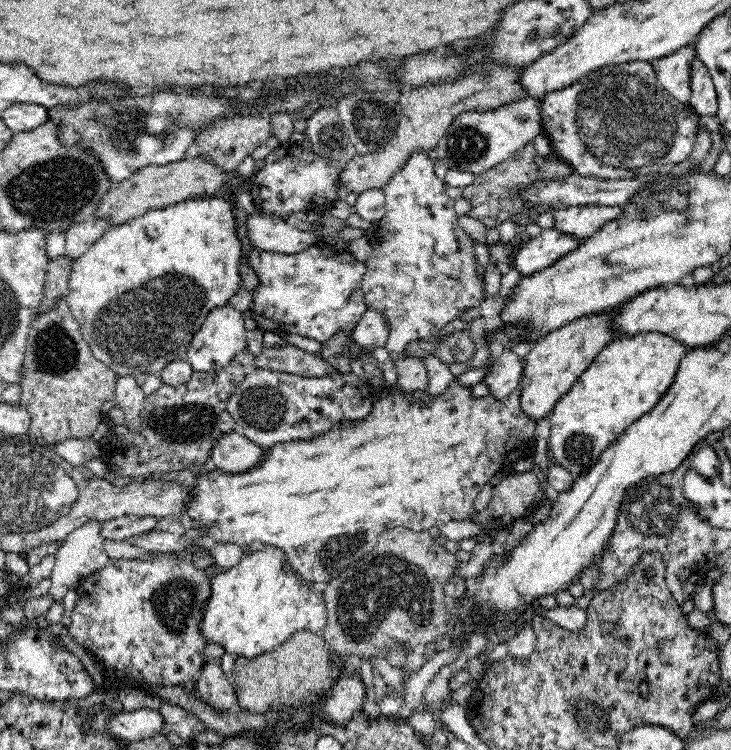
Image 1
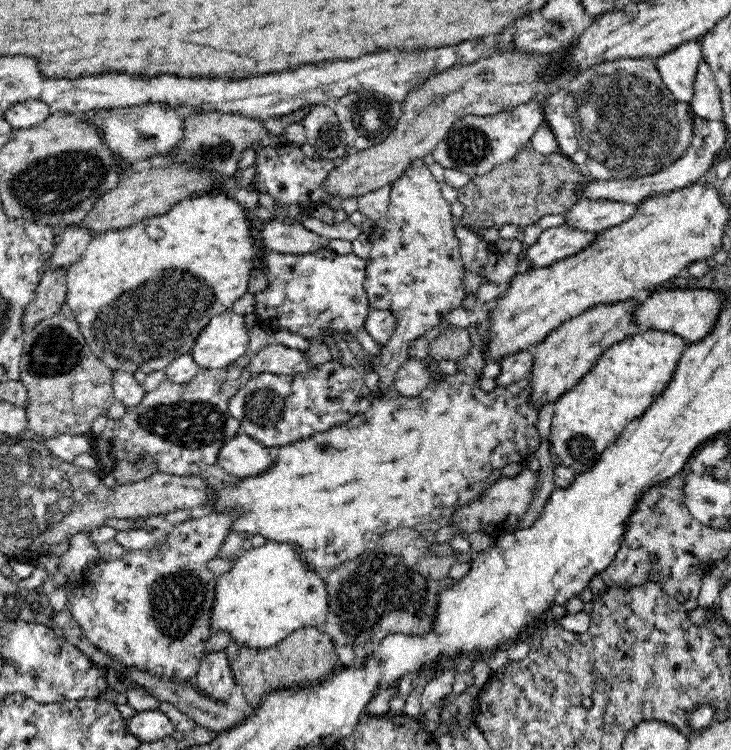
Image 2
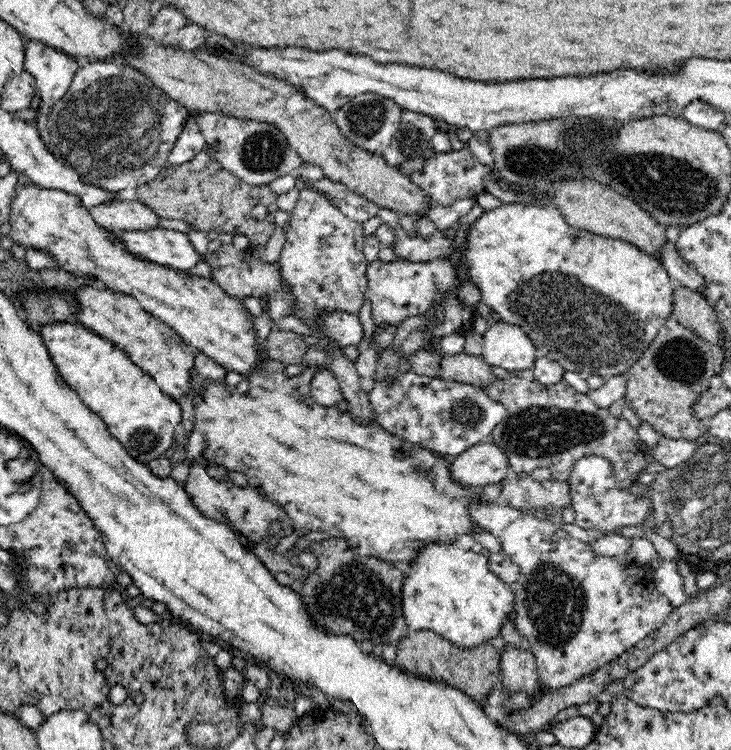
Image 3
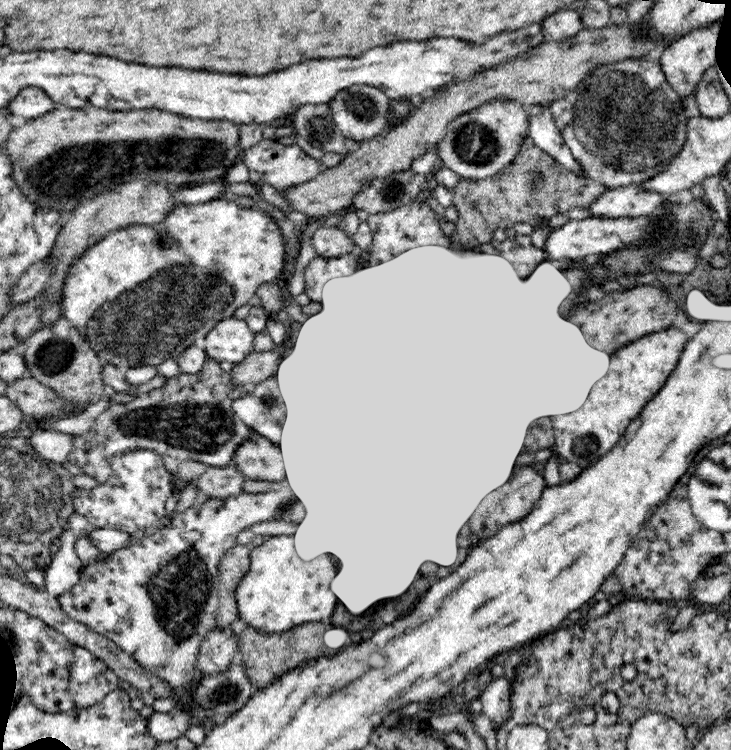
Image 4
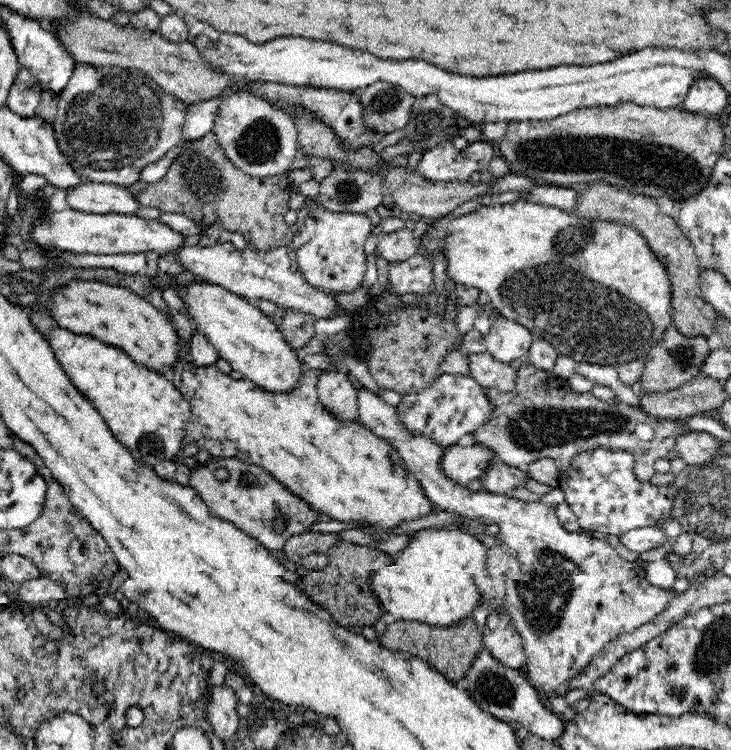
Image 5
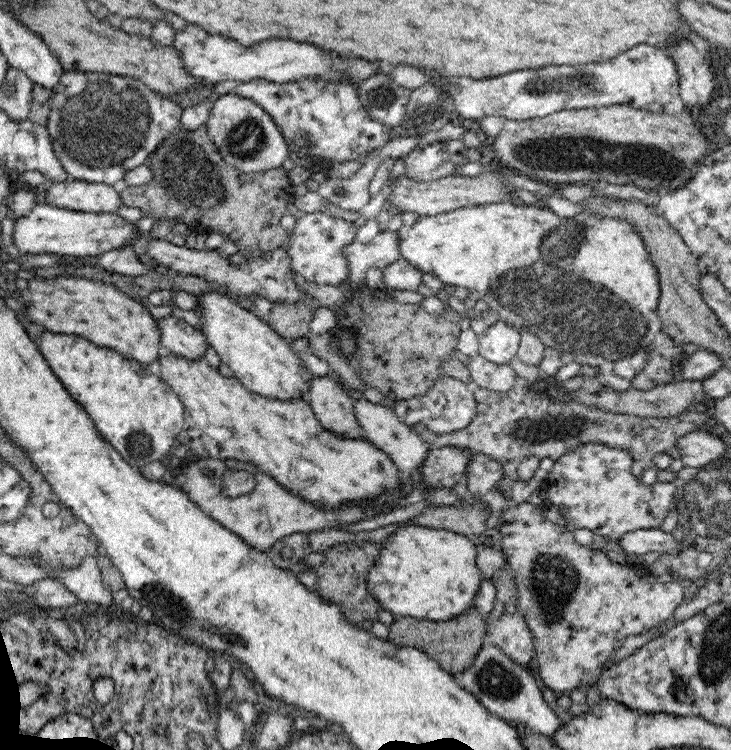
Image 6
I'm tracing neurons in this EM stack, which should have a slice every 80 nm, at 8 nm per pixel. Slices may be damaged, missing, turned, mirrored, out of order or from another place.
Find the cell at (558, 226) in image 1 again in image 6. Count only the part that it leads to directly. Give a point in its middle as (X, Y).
(73, 196)

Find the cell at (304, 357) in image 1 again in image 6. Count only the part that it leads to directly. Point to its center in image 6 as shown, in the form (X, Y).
(497, 378)

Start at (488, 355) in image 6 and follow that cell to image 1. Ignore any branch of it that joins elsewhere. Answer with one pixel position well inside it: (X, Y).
(222, 335)

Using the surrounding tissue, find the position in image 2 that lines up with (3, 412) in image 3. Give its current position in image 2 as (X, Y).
(723, 418)

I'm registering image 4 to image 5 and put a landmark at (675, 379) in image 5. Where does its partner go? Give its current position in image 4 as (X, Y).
(63, 379)

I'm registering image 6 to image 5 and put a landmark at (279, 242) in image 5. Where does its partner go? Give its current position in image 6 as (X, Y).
(271, 242)

